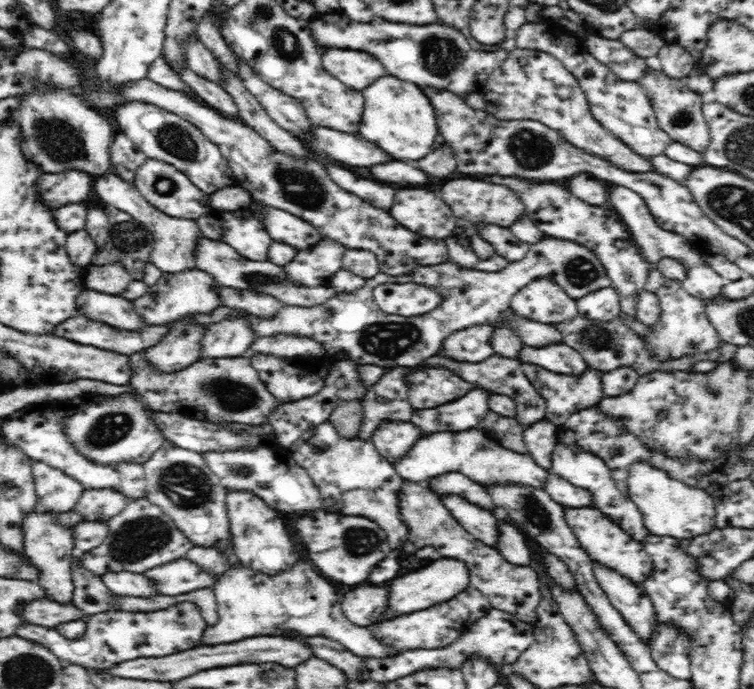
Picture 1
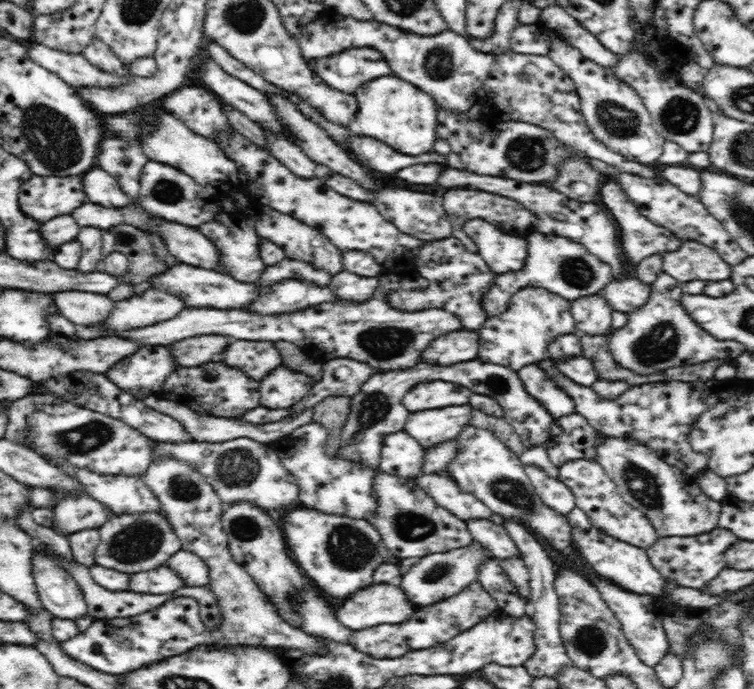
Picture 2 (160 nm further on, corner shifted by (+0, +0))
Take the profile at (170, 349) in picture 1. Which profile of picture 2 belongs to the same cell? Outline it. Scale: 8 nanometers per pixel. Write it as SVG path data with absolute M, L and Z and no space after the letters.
M144 345L114 364L106 376L126 393L144 399L158 395L168 375L178 368L169 345Z

